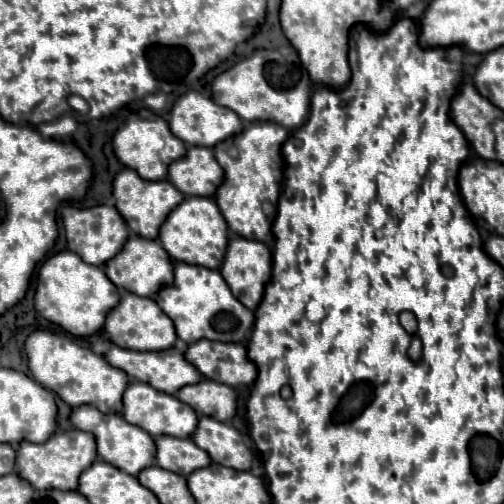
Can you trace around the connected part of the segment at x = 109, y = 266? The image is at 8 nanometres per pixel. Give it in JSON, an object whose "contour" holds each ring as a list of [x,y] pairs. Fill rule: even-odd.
{"contour":[[[132,234],[126,240],[124,248],[112,260],[106,262],[104,272],[118,288],[136,292],[138,296],[154,296],[160,290],[160,284],[172,284],[172,260],[168,252],[164,252],[160,242],[136,234]]]}

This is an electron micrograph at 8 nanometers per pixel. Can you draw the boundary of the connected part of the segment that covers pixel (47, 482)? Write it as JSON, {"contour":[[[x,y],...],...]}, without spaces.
{"contour":[[[66,430],[62,434],[50,436],[42,444],[32,444],[32,442],[20,442],[16,450],[16,468],[18,476],[26,480],[34,490],[76,490],[78,476],[92,460],[96,458],[96,444],[94,436],[90,432],[82,430]]]}

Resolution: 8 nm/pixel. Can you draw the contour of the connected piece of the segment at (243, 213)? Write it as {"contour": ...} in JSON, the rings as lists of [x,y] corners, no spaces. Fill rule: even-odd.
{"contour":[[[252,122],[228,142],[214,146],[214,156],[224,170],[224,182],[216,190],[216,204],[226,218],[228,228],[250,240],[264,240],[268,246],[274,244],[272,224],[276,218],[280,182],[284,180],[280,144],[284,144],[286,138],[288,130],[276,122]],[[230,146],[236,148],[236,156],[228,152]]]}

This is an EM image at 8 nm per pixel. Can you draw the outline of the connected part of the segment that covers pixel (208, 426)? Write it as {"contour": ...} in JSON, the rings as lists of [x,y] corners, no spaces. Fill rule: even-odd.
{"contour":[[[200,416],[192,440],[208,452],[212,462],[228,464],[228,468],[236,470],[250,470],[252,450],[234,426],[210,416]]]}

